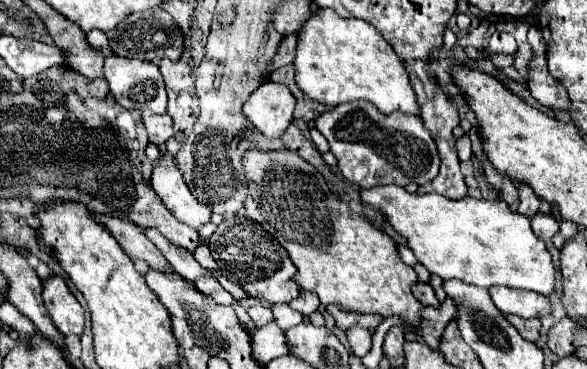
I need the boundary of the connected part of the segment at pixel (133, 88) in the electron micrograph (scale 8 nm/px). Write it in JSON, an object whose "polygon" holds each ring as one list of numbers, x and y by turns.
{"polygon":[[108,56,104,60,104,78,110,86,112,96,116,98,116,102,126,108,126,110,150,110,150,112,158,112,164,114,166,112,166,88,164,88,164,80,162,74,158,70,158,66,154,62,144,62,144,60,126,60,126,58,118,58,118,56]]}

